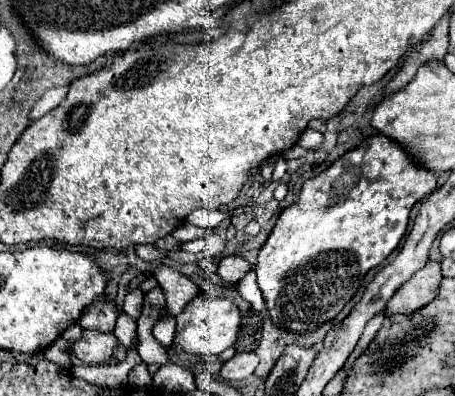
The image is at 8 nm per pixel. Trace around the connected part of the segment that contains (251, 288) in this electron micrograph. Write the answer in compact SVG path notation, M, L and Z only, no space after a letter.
M250 270L244 278L240 279L237 286L239 294L243 299L250 302L254 312L260 313L266 309L254 270Z

